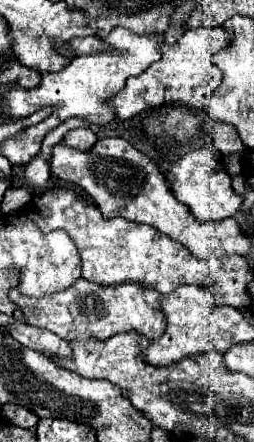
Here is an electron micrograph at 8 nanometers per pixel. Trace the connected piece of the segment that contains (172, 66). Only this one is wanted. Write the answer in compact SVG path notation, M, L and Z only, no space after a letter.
M197 27L185 31L175 45L163 41L161 59L155 65L151 65L147 71L143 71L139 77L131 77L131 81L127 81L127 85L107 101L107 105L115 109L115 119L123 123L149 107L161 105L163 101L185 103L195 109L207 109L209 105L207 97L213 95L213 91L221 85L221 77L223 77L219 67L211 61L211 57L219 49L223 49L229 43L229 39L231 35L227 35L227 31L223 31L221 27L217 29Z

